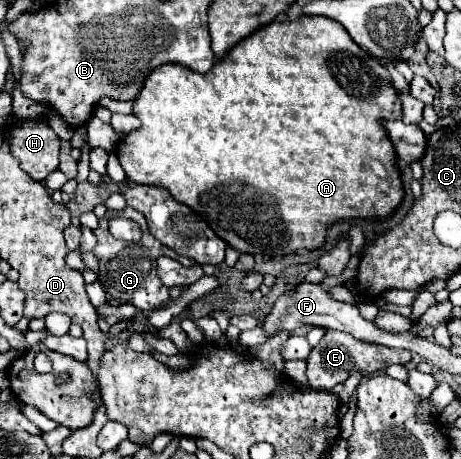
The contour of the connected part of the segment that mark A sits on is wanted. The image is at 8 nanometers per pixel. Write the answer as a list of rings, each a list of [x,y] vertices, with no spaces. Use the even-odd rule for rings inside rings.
[[[298,17],[294,21],[272,21],[270,25],[258,29],[250,37],[242,39],[224,61],[218,61],[210,73],[194,73],[182,65],[162,65],[152,71],[140,91],[140,97],[134,101],[134,115],[142,121],[142,127],[134,133],[128,133],[116,147],[116,155],[126,171],[126,177],[138,185],[156,185],[164,187],[194,209],[208,225],[214,229],[218,237],[222,237],[230,247],[240,253],[260,253],[268,257],[286,257],[298,253],[300,249],[320,249],[326,241],[326,231],[334,223],[352,221],[352,219],[388,219],[400,207],[404,199],[404,185],[400,179],[400,169],[394,161],[394,145],[386,137],[386,129],[382,121],[402,119],[402,103],[400,93],[394,89],[390,73],[382,67],[370,53],[354,45],[352,37],[338,25],[326,17]]]

